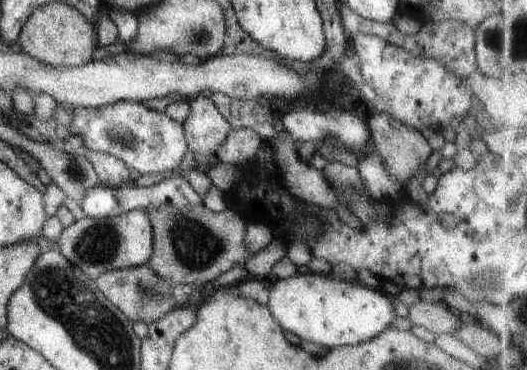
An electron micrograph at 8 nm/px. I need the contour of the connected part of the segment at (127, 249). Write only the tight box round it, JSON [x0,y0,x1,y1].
[56,208,153,280]

